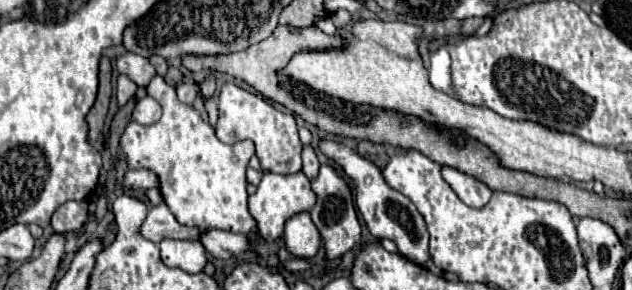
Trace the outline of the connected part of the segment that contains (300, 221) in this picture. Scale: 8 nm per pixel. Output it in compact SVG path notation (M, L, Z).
M306 211L296 213L286 221L282 239L294 257L314 257L320 249L320 233Z

